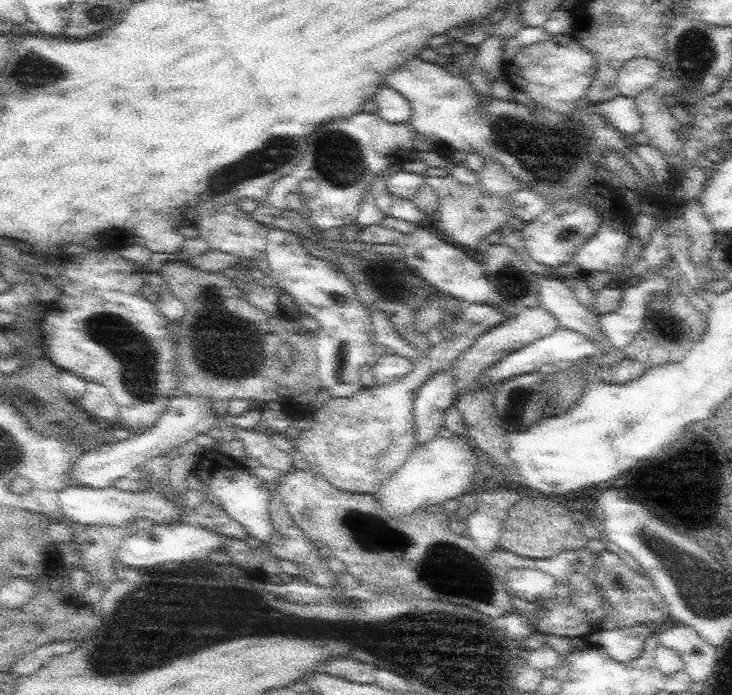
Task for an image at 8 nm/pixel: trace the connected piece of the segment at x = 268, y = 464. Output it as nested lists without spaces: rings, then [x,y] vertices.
[[[236,427],[236,439],[244,443],[246,457],[254,456],[261,462],[262,469],[273,469],[280,473],[288,473],[298,465],[298,456],[278,449],[272,443],[272,432],[263,433],[254,429]]]

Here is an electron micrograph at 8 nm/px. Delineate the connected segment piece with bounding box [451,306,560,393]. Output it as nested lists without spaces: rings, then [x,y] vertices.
[[[534,306],[519,312],[513,320],[502,322],[499,326],[491,328],[472,344],[451,366],[453,376],[458,380],[458,391],[466,391],[476,378],[488,368],[496,365],[510,354],[515,354],[521,347],[532,345],[540,338],[547,338],[560,328],[556,316],[552,316],[546,308]]]

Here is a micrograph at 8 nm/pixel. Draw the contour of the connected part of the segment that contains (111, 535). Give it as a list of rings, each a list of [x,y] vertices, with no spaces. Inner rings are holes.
[[[132,522],[130,526],[89,525],[87,529],[73,536],[84,558],[83,568],[90,579],[88,587],[93,584],[107,589],[117,579],[114,569],[118,547],[127,536],[138,532],[140,526]]]

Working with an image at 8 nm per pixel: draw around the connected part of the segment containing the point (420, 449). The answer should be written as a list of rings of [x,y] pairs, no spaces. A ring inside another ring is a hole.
[[[445,433],[434,436],[424,446],[417,446],[401,468],[391,478],[384,480],[376,493],[372,493],[380,508],[390,516],[402,518],[423,509],[439,509],[438,504],[468,492],[480,460],[476,458],[478,455],[468,445],[467,440],[467,435],[466,439],[461,439],[459,435]]]

